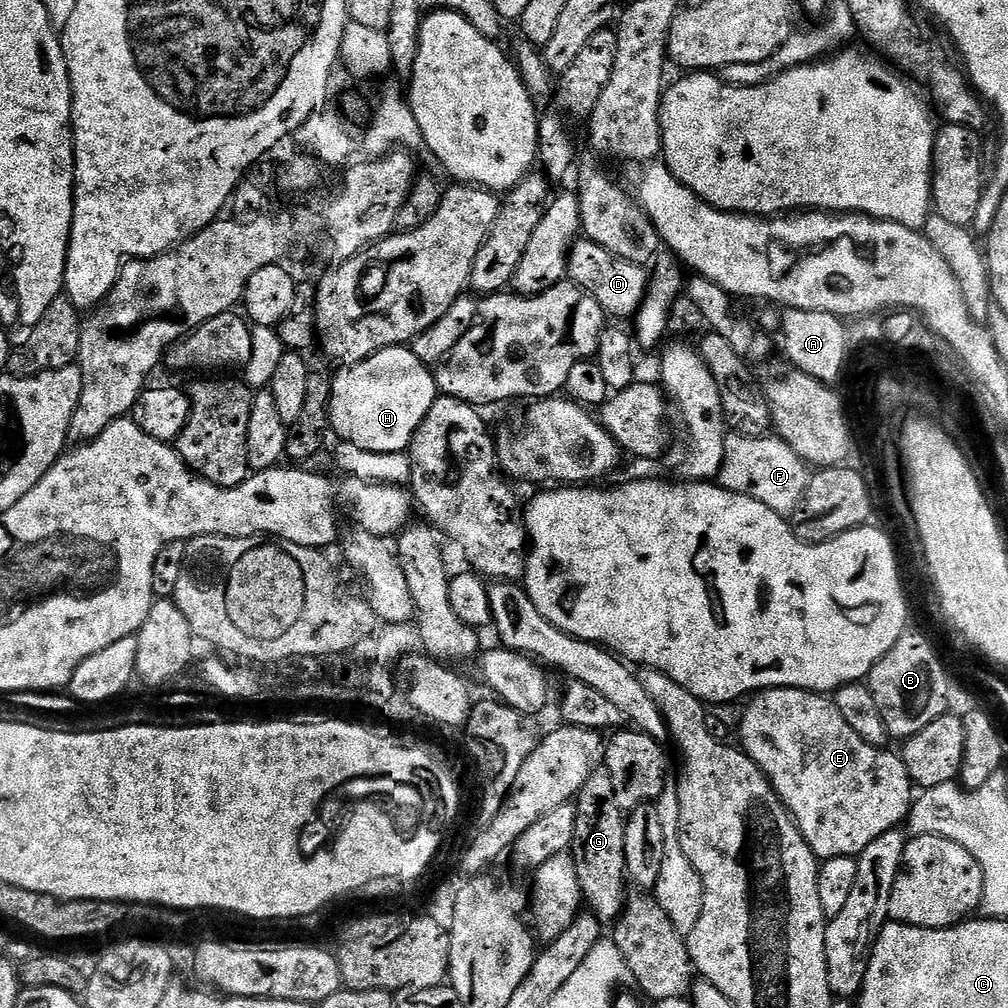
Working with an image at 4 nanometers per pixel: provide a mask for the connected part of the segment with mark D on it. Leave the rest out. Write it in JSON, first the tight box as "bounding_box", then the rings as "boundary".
{"bounding_box":[567,238,650,318],"boundary":[[[578,238],[568,251],[567,279],[578,285],[583,292],[590,293],[609,317],[628,316],[632,318],[639,310],[644,295],[648,293],[650,272],[643,264],[635,264],[626,258],[618,258],[610,254],[610,250],[598,246],[592,240]]]}

